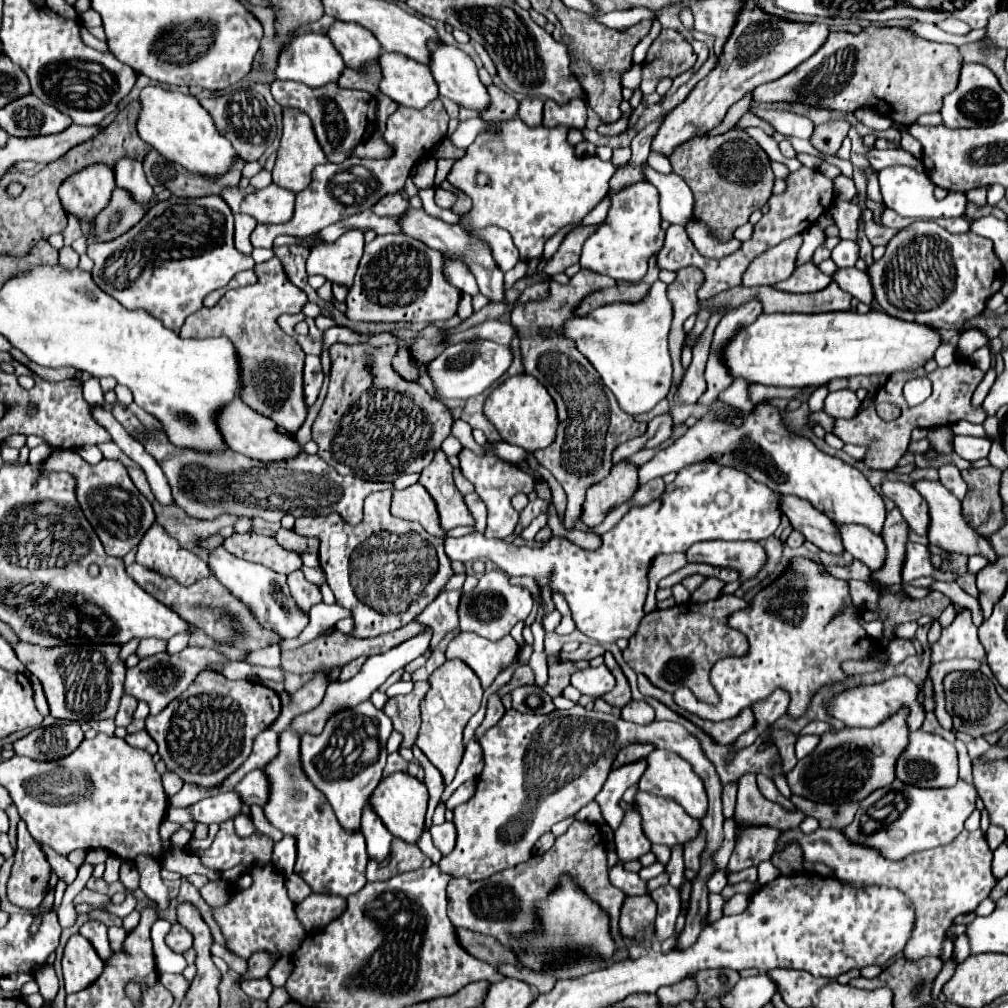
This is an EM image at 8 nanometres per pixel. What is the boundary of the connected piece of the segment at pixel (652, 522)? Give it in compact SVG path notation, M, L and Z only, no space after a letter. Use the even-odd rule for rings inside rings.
M705 459L693 465L687 465L683 471L677 473L675 481L665 485L665 491L661 497L653 499L647 505L631 507L625 517L605 535L601 535L603 545L595 551L585 551L577 547L575 543L567 541L565 537L553 537L545 547L531 549L531 547L515 547L511 543L505 543L501 539L487 539L483 533L475 531L465 537L445 537L445 551L451 561L477 561L477 559L491 559L501 571L507 575L529 575L535 577L539 585L551 585L553 591L561 591L571 607L573 621L581 633L595 639L597 643L615 643L617 639L625 637L629 639L643 613L645 597L647 597L647 569L655 555L659 553L677 553L687 551L693 543L699 541L711 541L711 539L723 539L723 541L761 541L775 533L781 519L779 509L781 495L771 491L767 485L757 483L743 471L735 467L723 467L713 459Z

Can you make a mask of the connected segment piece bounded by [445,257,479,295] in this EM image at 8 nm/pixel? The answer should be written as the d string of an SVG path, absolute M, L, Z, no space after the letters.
M445 257L445 275L447 275L449 283L459 287L463 293L469 293L469 295L479 293L475 277L469 273L469 269L461 261L451 261Z

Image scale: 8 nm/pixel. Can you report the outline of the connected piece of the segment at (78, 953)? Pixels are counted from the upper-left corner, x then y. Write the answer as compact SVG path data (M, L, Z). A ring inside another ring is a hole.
M79 933L73 935L63 953L63 977L65 977L65 991L75 993L83 991L83 987L89 987L99 979L103 973L103 961L95 953L93 945L81 937Z

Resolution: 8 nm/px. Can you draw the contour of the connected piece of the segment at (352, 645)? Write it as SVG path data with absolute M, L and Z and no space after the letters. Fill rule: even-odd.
M409 623L409 625L403 625L399 627L395 633L387 633L387 635L379 635L379 637L373 637L373 639L355 639L351 635L345 635L341 631L335 631L327 637L319 637L299 649L293 649L293 651L285 651L281 655L281 667L289 673L297 673L297 675L303 675L303 673L317 673L321 669L325 671L333 671L335 667L341 667L357 657L371 657L371 655L379 655L379 653L385 653L389 651L391 647L403 643L405 639L411 639L413 635L417 635L419 631L423 631L425 625L419 625L419 623Z

